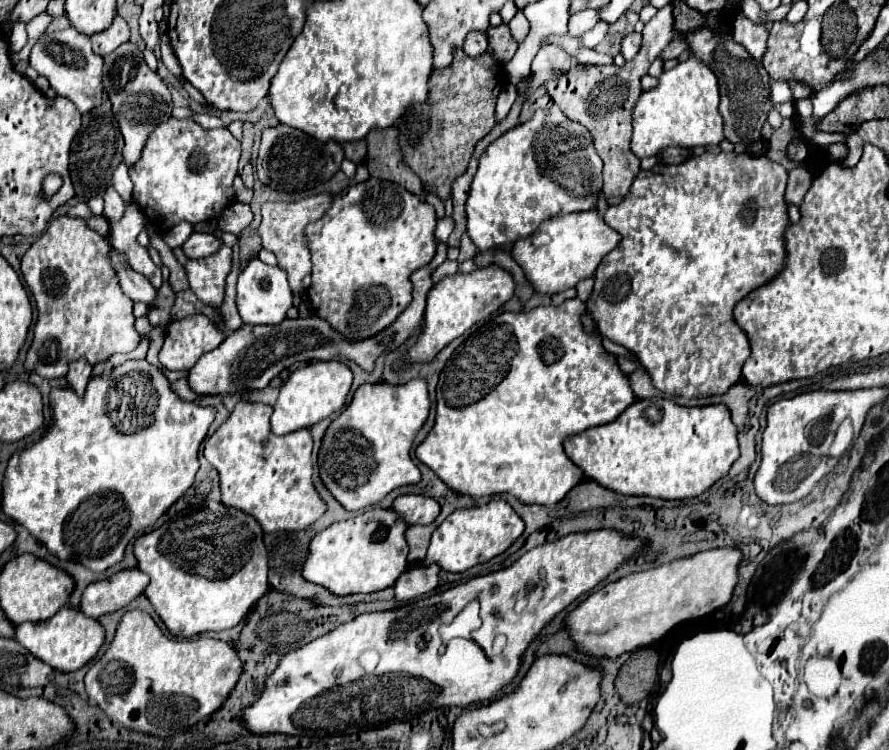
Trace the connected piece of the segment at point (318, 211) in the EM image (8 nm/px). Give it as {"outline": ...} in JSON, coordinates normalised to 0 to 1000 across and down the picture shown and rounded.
{"outline":[[[360,257],[353,263],[344,263],[331,271],[297,271],[295,273],[295,297],[292,297],[292,316],[295,316],[295,327],[297,332],[306,335],[313,343],[313,356],[319,359],[324,364],[324,375],[326,383],[331,388],[340,388],[340,372],[344,367],[349,367],[349,332],[346,332],[346,316],[342,311],[344,300],[349,300],[351,295],[358,295],[373,271],[373,260],[371,257]]]}

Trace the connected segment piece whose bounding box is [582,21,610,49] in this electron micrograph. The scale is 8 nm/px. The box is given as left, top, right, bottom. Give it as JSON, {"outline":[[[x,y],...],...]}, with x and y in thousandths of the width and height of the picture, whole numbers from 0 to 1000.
{"outline":[[[673,28],[673,31],[668,33],[668,39],[664,39],[664,41],[659,41],[659,44],[655,47],[655,63],[666,65],[666,63],[670,63],[675,55],[679,55],[679,49],[682,49],[682,44],[684,44],[684,36],[686,36],[686,33],[679,33],[679,28]]]}

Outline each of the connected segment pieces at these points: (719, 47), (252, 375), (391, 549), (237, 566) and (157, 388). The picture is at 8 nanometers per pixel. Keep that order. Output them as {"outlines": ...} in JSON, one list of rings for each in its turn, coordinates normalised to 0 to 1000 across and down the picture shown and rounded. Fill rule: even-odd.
{"outlines":[[[[787,39],[769,47],[776,68],[790,79],[805,97],[810,108],[810,151],[814,156],[814,183],[826,193],[844,193],[855,185],[855,172],[868,145],[866,103],[855,81],[850,81],[837,63],[832,63],[821,44],[810,47],[799,39]]],[[[493,324],[493,337],[486,345],[486,351],[477,359],[470,359],[463,364],[461,375],[466,380],[466,399],[463,404],[450,417],[450,423],[432,441],[427,441],[421,449],[414,449],[409,455],[389,455],[382,441],[373,439],[364,425],[360,423],[346,423],[346,425],[319,425],[315,433],[272,433],[268,441],[259,444],[247,463],[241,468],[227,473],[223,484],[211,497],[211,511],[216,521],[223,527],[252,527],[252,524],[265,524],[274,519],[297,519],[310,500],[317,497],[317,492],[324,492],[328,484],[351,484],[351,481],[373,481],[376,476],[389,476],[398,484],[403,484],[409,495],[418,495],[421,484],[427,473],[439,471],[439,465],[450,463],[461,444],[475,433],[477,415],[479,415],[479,393],[486,385],[484,364],[502,348],[502,324]]],[[[414,679],[398,692],[373,697],[349,724],[349,740],[342,751],[342,772],[367,783],[376,793],[418,791],[434,785],[459,756],[459,700],[443,679]]],[[[243,668],[211,676],[175,708],[160,713],[151,727],[151,740],[155,745],[155,759],[169,769],[162,793],[196,849],[218,849],[236,841],[261,839],[279,820],[288,801],[304,788],[301,740],[292,697],[288,697],[283,687]]],[[[142,481],[135,489],[128,489],[124,500],[110,500],[103,503],[97,524],[92,529],[88,529],[79,516],[74,519],[58,519],[56,524],[56,535],[61,543],[61,567],[56,569],[56,575],[43,588],[38,591],[34,599],[29,599],[24,607],[24,601],[18,601],[11,609],[6,632],[4,632],[4,657],[2,657],[2,681],[16,692],[18,697],[27,700],[36,716],[40,716],[45,724],[49,724],[54,729],[56,737],[61,737],[65,745],[79,745],[79,748],[88,748],[92,751],[97,759],[106,761],[106,764],[115,764],[124,756],[128,756],[130,751],[135,751],[139,745],[139,735],[142,727],[155,716],[160,708],[164,708],[166,703],[171,703],[218,644],[218,633],[223,628],[223,599],[225,591],[229,588],[234,569],[241,561],[241,543],[227,543],[223,537],[214,537],[202,532],[193,516],[191,508],[187,505],[184,495],[178,492],[175,487],[169,487],[166,481]]]]}

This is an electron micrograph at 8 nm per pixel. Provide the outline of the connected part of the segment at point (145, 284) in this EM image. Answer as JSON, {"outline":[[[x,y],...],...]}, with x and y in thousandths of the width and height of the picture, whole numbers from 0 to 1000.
{"outline":[[[126,332],[126,343],[128,343],[128,356],[135,372],[135,383],[137,388],[148,399],[148,401],[160,401],[164,407],[171,407],[175,399],[178,385],[173,380],[169,380],[169,375],[164,369],[160,369],[157,364],[148,361],[148,359],[139,359],[133,345],[130,345],[130,335]]]}

